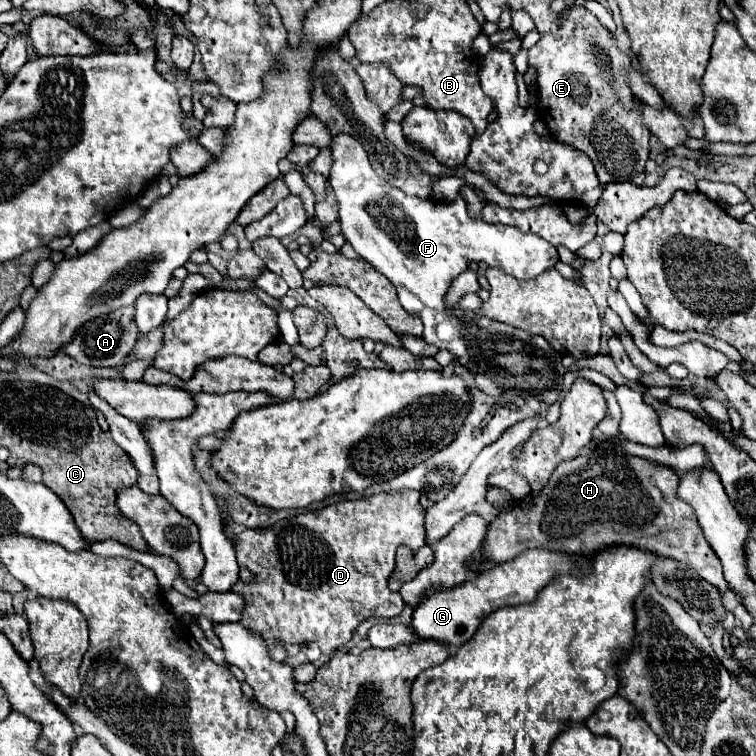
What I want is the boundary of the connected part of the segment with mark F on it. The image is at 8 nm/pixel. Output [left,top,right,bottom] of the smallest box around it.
[330,134,566,404]

